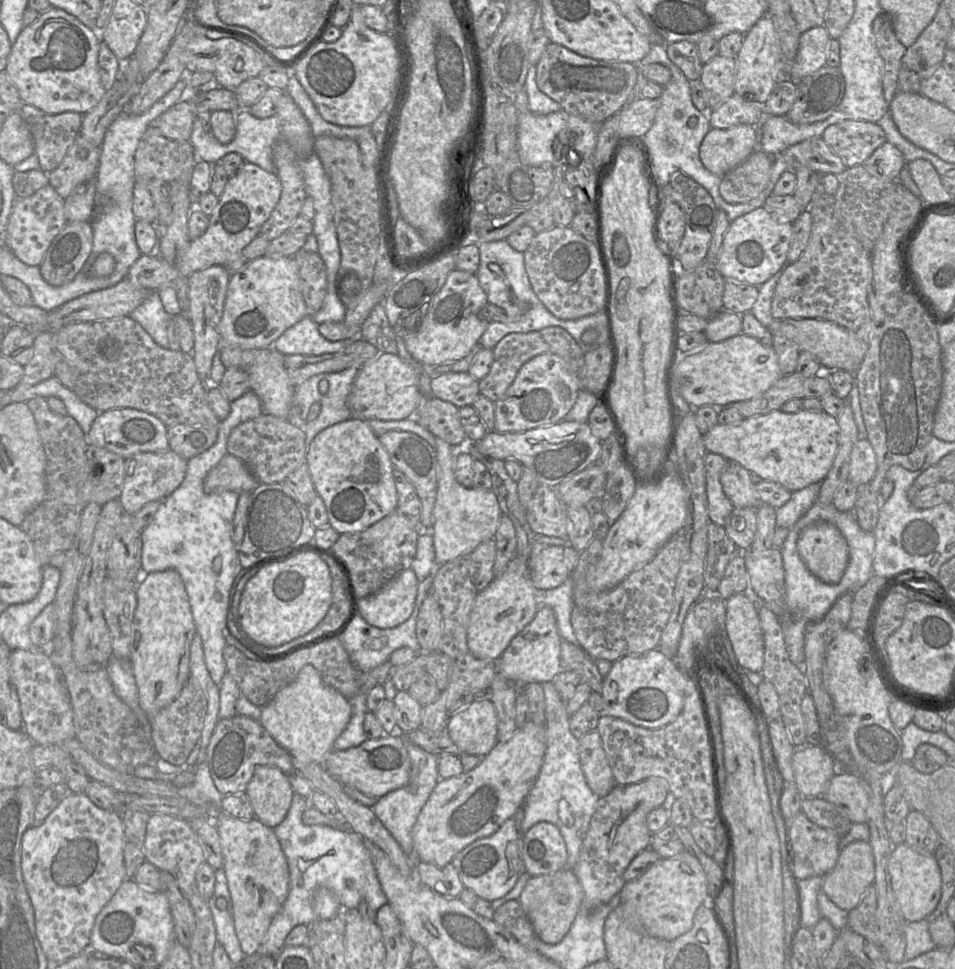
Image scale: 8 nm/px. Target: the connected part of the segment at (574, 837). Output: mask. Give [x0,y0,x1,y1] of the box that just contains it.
[520,681,598,867]

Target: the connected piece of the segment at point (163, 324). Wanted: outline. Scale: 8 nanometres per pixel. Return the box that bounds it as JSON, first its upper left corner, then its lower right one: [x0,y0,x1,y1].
[129,291,171,349]

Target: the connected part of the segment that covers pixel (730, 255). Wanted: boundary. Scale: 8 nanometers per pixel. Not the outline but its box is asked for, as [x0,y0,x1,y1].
[717,206,792,286]

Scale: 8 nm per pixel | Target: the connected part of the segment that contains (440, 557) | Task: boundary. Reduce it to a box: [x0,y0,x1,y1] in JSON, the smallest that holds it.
[431,437,502,566]

